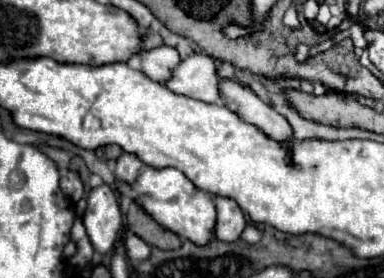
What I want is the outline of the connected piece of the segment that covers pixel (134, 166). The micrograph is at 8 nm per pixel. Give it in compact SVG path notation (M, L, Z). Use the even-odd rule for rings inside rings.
M121 154L119 160L115 162L115 178L119 182L133 184L133 180L137 178L141 166L143 166L143 162L137 156L133 156L133 154Z

